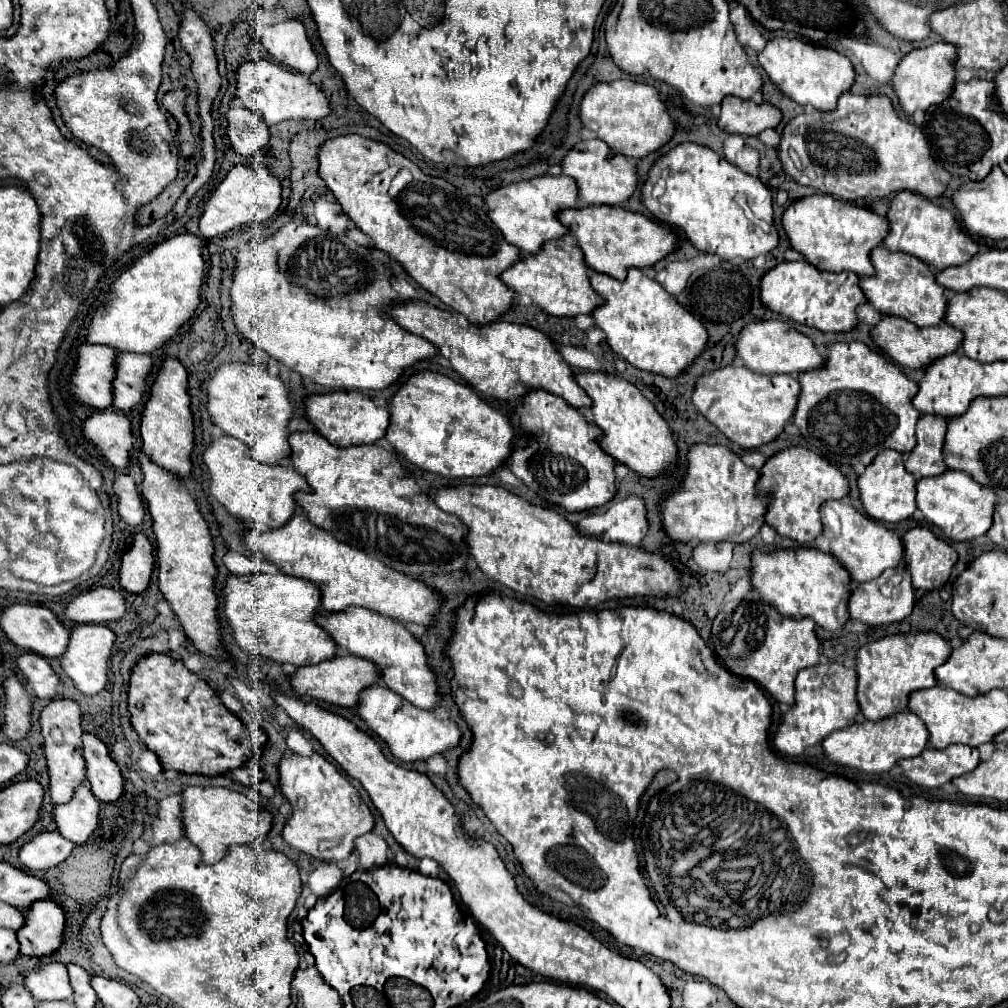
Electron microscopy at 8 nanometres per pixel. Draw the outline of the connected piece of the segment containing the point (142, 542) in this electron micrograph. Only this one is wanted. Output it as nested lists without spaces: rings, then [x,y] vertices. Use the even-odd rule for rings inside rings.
[[[136,534],[132,548],[122,556],[120,586],[126,592],[140,594],[150,586],[154,570],[154,548],[144,534]]]

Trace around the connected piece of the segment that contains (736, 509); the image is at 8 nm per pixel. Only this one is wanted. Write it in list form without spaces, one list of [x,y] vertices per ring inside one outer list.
[[[696,444],[688,452],[682,490],[664,498],[662,522],[672,540],[716,540],[742,544],[750,540],[764,524],[770,496],[758,494],[756,482],[760,472],[746,466],[738,454],[722,444]]]

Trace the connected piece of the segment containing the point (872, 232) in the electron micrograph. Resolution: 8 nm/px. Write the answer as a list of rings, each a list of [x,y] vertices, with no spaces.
[[[814,194],[788,206],[782,216],[782,224],[792,248],[798,250],[804,260],[814,264],[818,270],[848,270],[858,274],[860,278],[870,278],[874,274],[870,252],[876,246],[882,246],[884,238],[890,232],[888,220],[878,216],[876,212],[850,202],[836,200],[826,194]]]

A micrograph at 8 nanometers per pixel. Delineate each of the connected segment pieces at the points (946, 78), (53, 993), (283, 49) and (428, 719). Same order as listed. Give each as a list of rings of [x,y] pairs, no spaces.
[[[946,42],[916,48],[902,58],[892,78],[892,86],[906,114],[914,114],[916,110],[928,110],[930,106],[944,102],[948,94],[952,94],[952,86],[956,82],[956,70],[954,70],[956,58],[958,58],[956,48]]]
[[[50,962],[50,964],[44,964],[36,970],[32,970],[26,976],[24,986],[30,990],[30,994],[38,1002],[72,998],[72,986],[68,982],[66,966],[58,964],[58,962]]]
[[[286,20],[264,28],[262,42],[266,50],[290,70],[312,74],[318,68],[318,58],[300,20]]]
[[[374,684],[362,690],[358,714],[372,732],[376,732],[384,742],[388,742],[390,752],[402,762],[428,760],[430,756],[442,754],[448,748],[456,748],[462,740],[462,732],[456,722],[440,720],[434,716],[434,712],[416,708],[412,702],[382,684]]]

